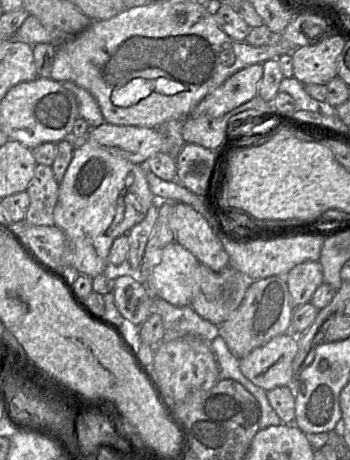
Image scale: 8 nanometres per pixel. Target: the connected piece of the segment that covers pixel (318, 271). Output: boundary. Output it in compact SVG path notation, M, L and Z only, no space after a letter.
M306 261L294 266L285 276L291 303L298 308L311 298L316 289L323 283L323 269L319 261Z

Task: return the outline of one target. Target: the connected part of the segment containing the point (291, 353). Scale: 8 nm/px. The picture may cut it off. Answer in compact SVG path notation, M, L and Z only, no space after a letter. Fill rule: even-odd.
M284 333L273 337L265 345L253 349L247 356L239 359L242 374L264 390L279 386L293 387L292 362L298 352L298 337L294 333Z

